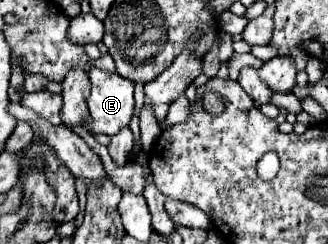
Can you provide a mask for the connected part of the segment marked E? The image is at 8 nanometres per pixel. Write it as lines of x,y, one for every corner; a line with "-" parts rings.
92,67
90,71
90,97
88,97
88,111
92,117
92,123
88,129
92,133
106,133
106,135
116,135
122,127
130,125
130,119
134,115
134,83
120,77
118,73
106,73
102,69

